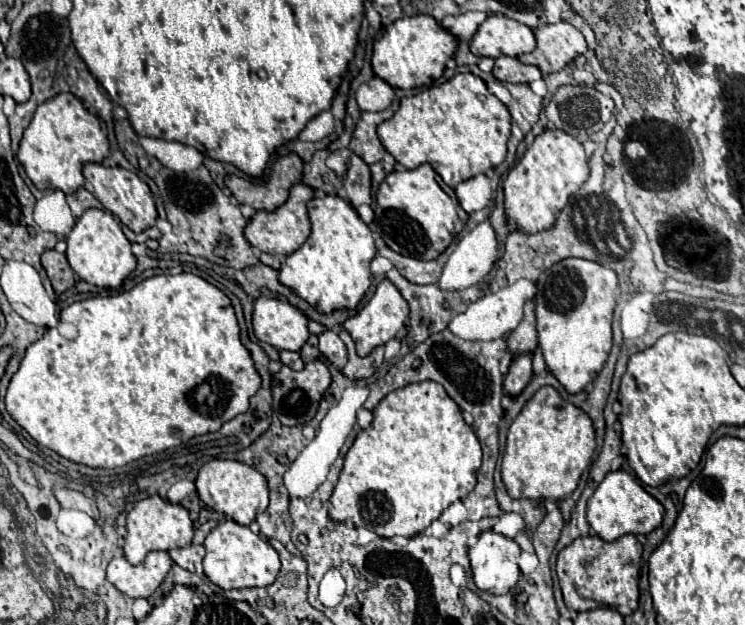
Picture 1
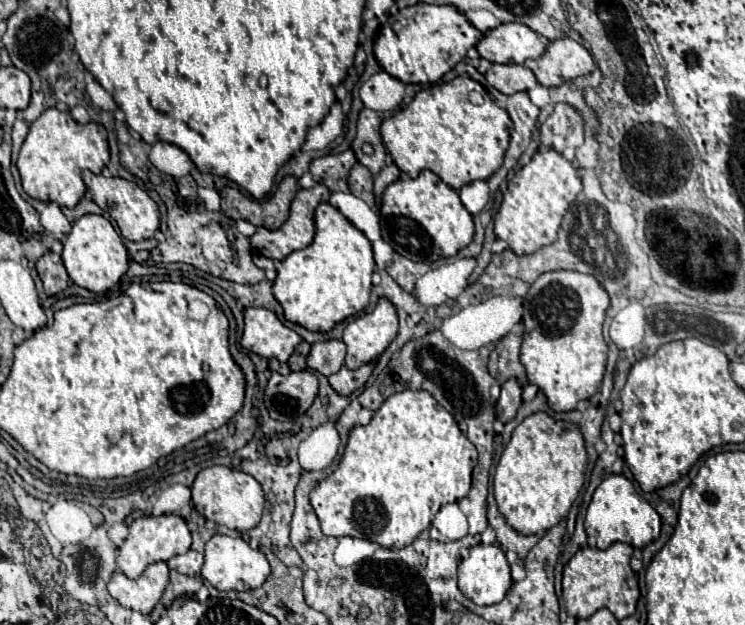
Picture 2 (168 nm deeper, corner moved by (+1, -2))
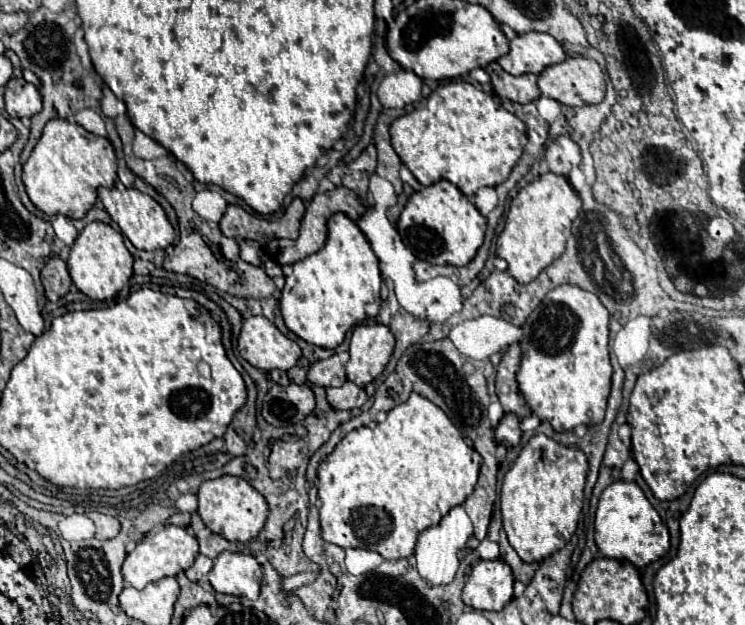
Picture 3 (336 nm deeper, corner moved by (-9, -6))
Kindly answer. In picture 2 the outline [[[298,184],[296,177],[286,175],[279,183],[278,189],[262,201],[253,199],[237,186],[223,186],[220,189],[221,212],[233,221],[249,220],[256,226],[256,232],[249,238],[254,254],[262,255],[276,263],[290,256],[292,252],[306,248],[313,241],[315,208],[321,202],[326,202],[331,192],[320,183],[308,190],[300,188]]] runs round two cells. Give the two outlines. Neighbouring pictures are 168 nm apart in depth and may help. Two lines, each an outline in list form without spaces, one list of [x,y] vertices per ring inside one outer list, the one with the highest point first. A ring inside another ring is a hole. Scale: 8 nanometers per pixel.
[[[286,175],[273,194],[259,201],[237,186],[223,186],[220,191],[221,212],[233,221],[249,220],[256,227],[276,229],[288,219],[292,199],[299,189],[298,179]]]
[[[320,183],[315,184],[312,188],[308,188],[308,190],[299,187],[297,194],[292,199],[288,219],[279,228],[269,229],[263,228],[262,226],[256,227],[256,232],[249,238],[252,252],[271,259],[271,261],[276,263],[290,256],[292,252],[306,248],[306,246],[311,244],[315,235],[315,208],[321,202],[326,202],[330,194],[331,192],[328,191],[328,188]]]

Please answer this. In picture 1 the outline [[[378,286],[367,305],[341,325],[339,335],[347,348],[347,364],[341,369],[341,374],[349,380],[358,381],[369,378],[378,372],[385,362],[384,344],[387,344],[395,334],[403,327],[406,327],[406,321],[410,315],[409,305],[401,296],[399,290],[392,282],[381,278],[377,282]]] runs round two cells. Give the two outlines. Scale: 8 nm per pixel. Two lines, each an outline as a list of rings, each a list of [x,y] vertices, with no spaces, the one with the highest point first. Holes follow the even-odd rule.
[[[381,278],[377,284],[377,289],[367,305],[364,305],[355,315],[347,318],[341,325],[342,330],[351,335],[351,339],[355,342],[357,356],[361,357],[367,356],[373,349],[384,346],[395,338],[395,334],[406,327],[406,321],[410,315],[409,305],[392,282]]]
[[[339,330],[341,340],[343,340],[347,348],[347,364],[341,369],[341,374],[349,380],[358,381],[369,378],[378,372],[385,362],[384,346],[379,346],[372,350],[365,357],[357,356],[355,342],[351,339],[351,335],[344,330]]]

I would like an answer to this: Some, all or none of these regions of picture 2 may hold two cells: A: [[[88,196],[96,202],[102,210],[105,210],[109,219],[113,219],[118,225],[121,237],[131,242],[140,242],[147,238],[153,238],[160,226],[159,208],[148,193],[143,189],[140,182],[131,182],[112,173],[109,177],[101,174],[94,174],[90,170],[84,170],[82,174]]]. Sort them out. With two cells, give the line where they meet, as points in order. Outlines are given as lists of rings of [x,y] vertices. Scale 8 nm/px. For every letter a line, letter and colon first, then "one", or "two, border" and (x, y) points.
A: one

